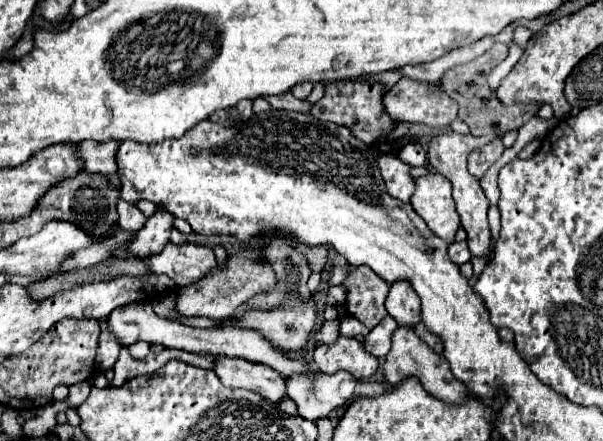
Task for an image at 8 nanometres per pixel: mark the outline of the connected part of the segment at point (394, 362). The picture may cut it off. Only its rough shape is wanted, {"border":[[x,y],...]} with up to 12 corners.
{"border":[[399,326],[385,356],[385,380],[417,376],[435,398],[461,404],[463,382],[445,356]]}

